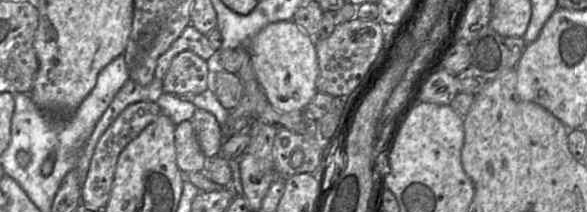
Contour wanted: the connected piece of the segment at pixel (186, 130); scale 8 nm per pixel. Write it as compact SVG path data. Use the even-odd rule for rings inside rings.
M183 121L175 128L176 163L183 173L201 172L206 157L200 147L190 121Z

